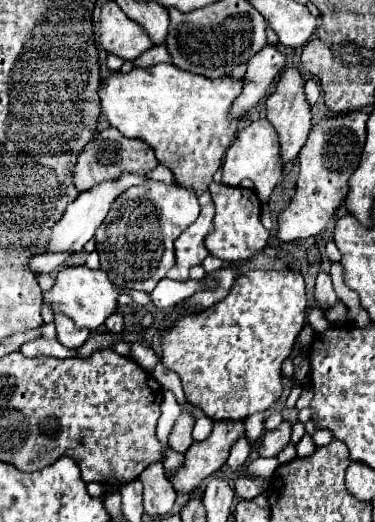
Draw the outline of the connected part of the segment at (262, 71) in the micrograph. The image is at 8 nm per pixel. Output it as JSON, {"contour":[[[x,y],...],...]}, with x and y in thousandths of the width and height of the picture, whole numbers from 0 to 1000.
{"contour":[[[709,86],[661,117],[661,140],[651,144],[651,174],[624,193],[619,220],[645,224],[667,205],[677,205],[693,190],[704,190],[709,174],[731,148],[763,128],[763,105],[747,102],[731,86]]]}

